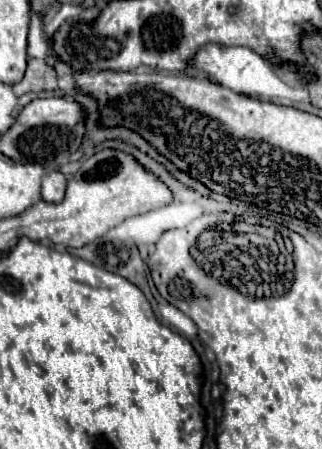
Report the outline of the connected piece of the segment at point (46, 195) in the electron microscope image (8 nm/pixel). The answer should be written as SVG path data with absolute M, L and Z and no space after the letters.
M58 170L46 172L42 176L42 198L46 202L58 204L58 202L64 200L66 186L68 186L68 180L66 180L66 176L62 172L58 172Z

